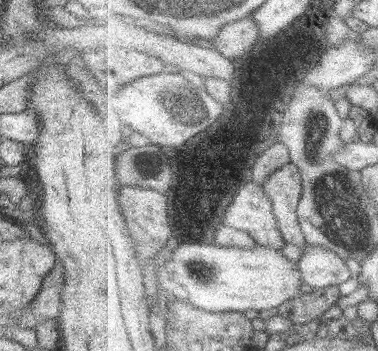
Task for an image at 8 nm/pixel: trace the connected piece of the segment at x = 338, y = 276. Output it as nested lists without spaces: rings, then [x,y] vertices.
[[[310,245],[302,254],[300,265],[305,282],[315,289],[325,289],[352,280],[350,266],[335,250],[322,245]]]

